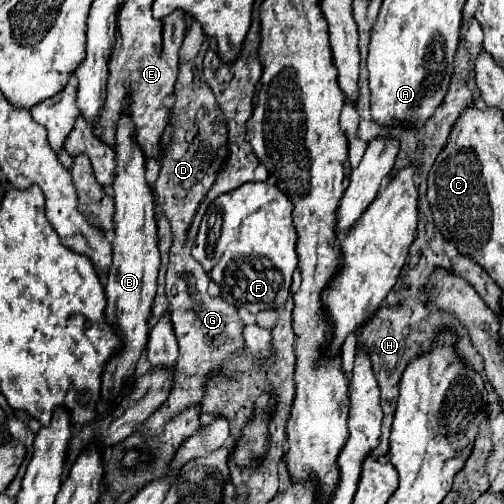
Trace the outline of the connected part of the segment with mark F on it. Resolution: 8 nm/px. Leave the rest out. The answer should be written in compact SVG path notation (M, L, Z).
M245 182L233 192L227 192L211 202L201 220L191 254L219 284L225 302L235 308L247 308L251 314L259 314L263 310L273 310L277 304L287 300L291 276L297 268L295 244L297 232L291 222L291 200L277 186L271 186L267 182Z

